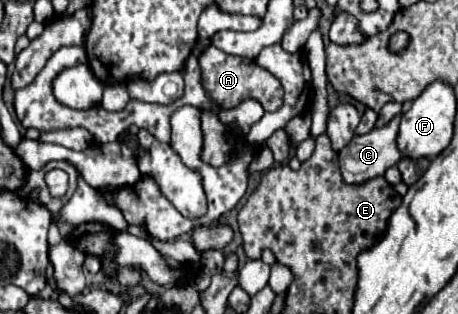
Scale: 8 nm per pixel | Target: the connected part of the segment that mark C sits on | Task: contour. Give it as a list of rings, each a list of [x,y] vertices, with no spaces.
[[[401,115],[391,119],[385,127],[373,129],[367,135],[355,135],[351,143],[341,149],[341,175],[347,183],[363,183],[385,175],[391,165],[397,165],[401,151],[397,149],[397,129]]]

